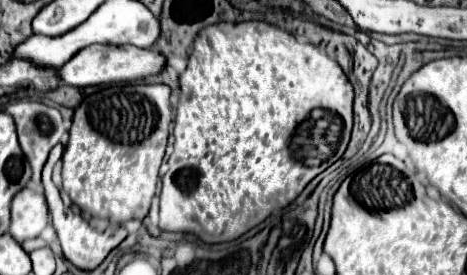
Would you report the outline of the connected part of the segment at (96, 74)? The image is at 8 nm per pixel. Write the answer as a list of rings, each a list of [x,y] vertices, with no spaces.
[[[89,45],[89,49],[81,49],[73,59],[69,59],[57,73],[63,85],[69,87],[89,87],[101,83],[115,83],[115,81],[135,81],[147,75],[155,75],[163,69],[165,59],[161,53],[153,49],[137,49],[131,45],[113,47],[113,45]]]

